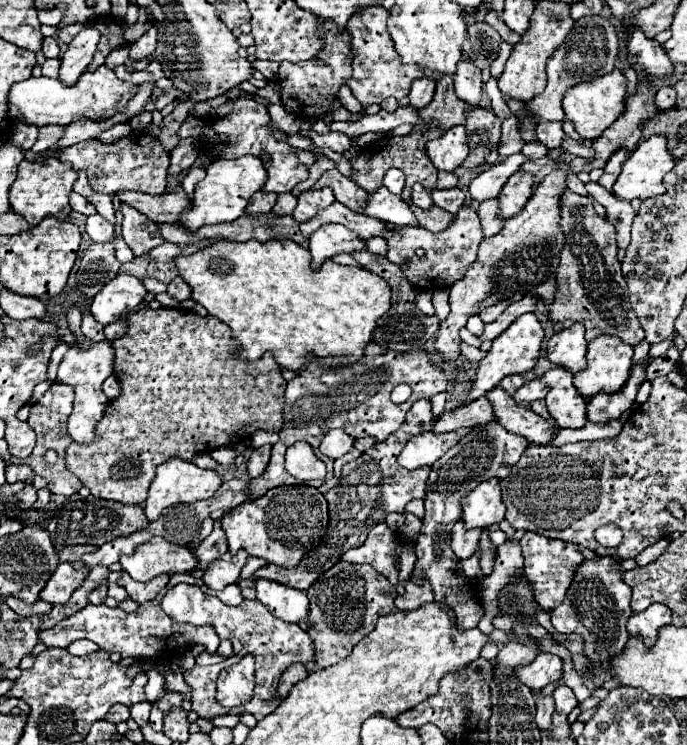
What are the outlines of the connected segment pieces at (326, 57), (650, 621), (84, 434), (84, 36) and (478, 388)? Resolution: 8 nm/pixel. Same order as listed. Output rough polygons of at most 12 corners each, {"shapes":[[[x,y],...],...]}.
{"shapes":[[[324,22],[322,50],[276,74],[282,106],[332,124],[352,74],[350,36]],[[650,604],[628,618],[628,632],[646,646],[656,642],[658,628],[670,624],[664,604]],[[108,340],[72,346],[56,380],[74,388],[68,434],[96,438],[108,406],[104,378],[113,373]],[[84,26],[60,58],[70,86],[92,62],[100,32]],[[522,314],[480,360],[472,402],[540,358],[544,328]]]}

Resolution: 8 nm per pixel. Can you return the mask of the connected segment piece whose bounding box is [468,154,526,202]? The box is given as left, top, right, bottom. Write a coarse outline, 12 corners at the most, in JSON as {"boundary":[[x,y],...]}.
{"boundary":[[522,154],[478,174],[468,186],[476,202],[498,198],[506,180],[526,162]]}

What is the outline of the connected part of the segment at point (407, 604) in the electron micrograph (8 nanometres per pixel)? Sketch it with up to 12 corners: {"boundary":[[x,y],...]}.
{"boundary":[[408,580],[396,608],[414,610],[434,600],[430,580]]}

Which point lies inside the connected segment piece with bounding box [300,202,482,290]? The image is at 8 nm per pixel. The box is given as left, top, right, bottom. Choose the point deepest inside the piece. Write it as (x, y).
(431, 260)

